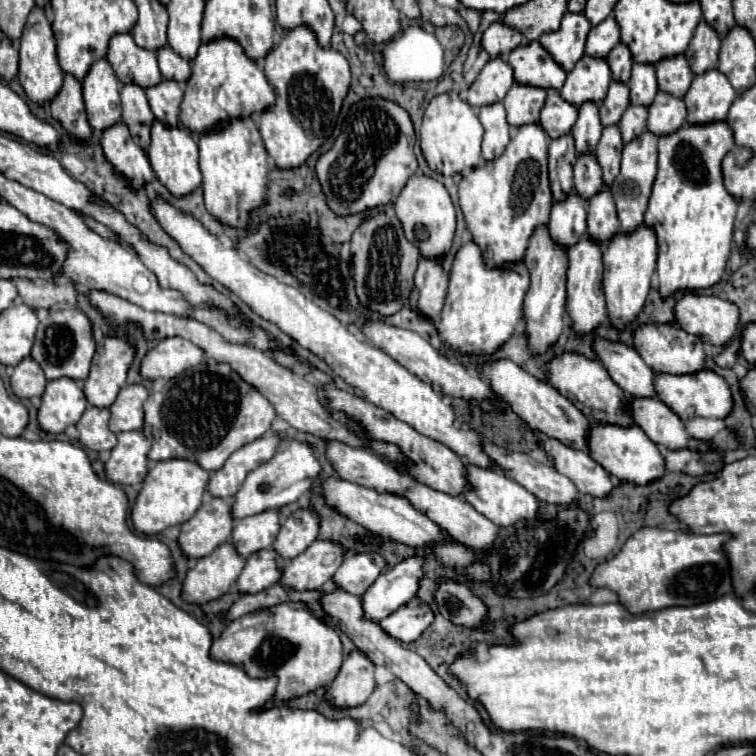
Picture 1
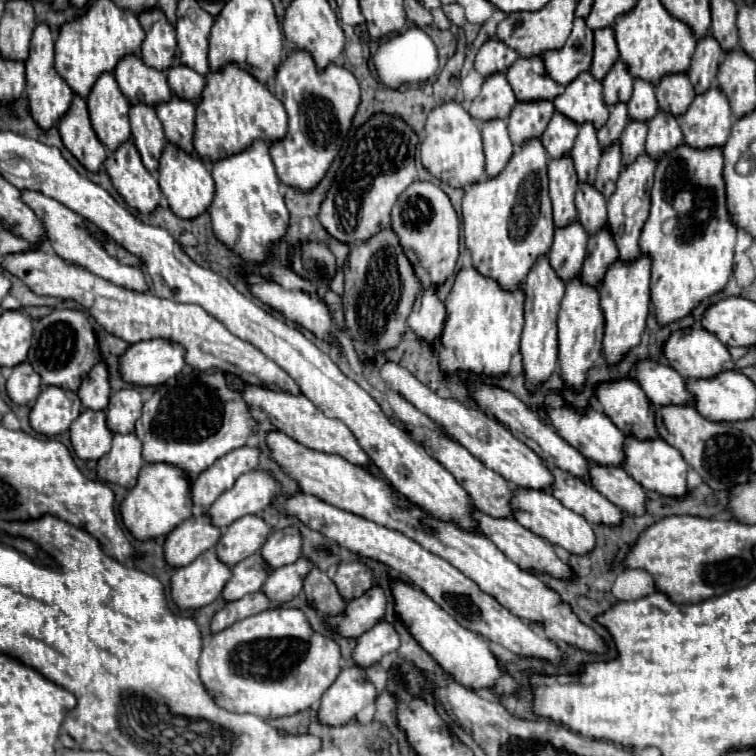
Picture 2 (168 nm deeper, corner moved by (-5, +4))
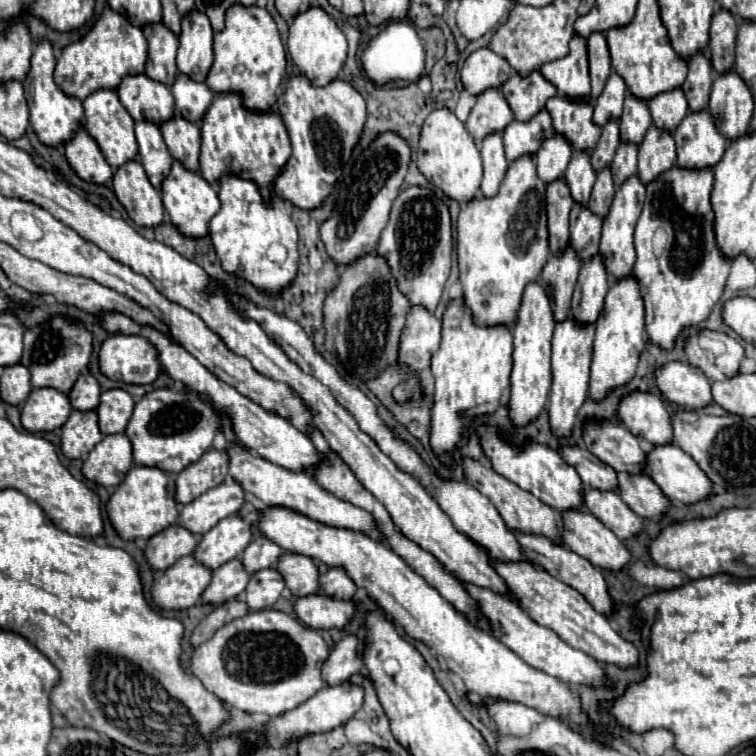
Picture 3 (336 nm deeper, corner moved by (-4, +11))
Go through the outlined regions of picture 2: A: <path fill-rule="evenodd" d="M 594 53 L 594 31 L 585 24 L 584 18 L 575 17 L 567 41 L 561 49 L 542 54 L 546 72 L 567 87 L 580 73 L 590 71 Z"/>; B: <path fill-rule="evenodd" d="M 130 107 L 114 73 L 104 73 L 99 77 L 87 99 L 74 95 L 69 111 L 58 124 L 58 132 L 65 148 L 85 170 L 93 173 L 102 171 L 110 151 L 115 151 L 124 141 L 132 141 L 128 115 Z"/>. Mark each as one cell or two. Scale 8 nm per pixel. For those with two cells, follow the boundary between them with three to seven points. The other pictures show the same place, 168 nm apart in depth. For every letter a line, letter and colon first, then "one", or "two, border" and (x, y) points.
A: one
B: two, border (86, 99), (86, 110), (91, 127), (98, 140), (109, 151)

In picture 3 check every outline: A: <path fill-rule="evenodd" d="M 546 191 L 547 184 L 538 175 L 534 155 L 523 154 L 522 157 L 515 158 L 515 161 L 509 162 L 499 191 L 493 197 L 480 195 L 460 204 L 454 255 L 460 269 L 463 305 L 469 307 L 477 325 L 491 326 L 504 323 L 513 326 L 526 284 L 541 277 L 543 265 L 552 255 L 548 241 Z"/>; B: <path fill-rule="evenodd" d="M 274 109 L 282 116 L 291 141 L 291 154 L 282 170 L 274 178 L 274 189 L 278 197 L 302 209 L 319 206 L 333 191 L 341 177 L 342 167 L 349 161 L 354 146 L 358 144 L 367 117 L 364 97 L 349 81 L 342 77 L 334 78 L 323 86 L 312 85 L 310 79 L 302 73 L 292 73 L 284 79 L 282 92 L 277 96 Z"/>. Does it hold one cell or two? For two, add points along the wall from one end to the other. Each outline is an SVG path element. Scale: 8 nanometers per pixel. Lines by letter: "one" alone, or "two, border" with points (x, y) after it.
A: one
B: one

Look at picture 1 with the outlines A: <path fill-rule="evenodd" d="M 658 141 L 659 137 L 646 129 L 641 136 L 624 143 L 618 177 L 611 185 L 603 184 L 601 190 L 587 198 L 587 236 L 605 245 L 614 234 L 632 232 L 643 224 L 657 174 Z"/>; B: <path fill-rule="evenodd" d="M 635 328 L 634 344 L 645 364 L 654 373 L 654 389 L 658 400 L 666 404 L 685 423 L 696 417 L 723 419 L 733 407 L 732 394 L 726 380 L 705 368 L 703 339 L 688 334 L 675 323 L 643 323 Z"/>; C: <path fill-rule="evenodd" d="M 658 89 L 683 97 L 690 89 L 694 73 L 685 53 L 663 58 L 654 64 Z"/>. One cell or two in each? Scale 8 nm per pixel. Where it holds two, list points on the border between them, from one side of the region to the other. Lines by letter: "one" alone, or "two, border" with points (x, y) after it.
A: two, border (611, 185), (610, 191), (615, 203), (618, 227), (621, 230)
B: two, border (704, 367), (690, 373), (655, 373)
C: one

